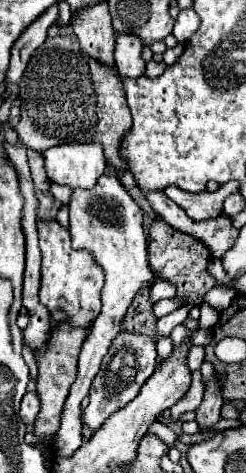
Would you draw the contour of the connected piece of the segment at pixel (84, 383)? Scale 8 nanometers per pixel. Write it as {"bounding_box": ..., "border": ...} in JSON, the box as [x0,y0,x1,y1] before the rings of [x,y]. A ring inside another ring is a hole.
{"bounding_box":[55,173,155,457],"border":[[[109,173],[99,177],[97,185],[89,191],[77,189],[71,193],[69,201],[69,233],[73,241],[73,249],[87,249],[93,253],[95,261],[105,271],[105,287],[101,293],[103,309],[95,319],[91,333],[87,335],[81,355],[79,355],[79,373],[75,383],[71,385],[69,397],[65,401],[61,413],[61,427],[55,435],[55,451],[61,457],[73,455],[83,445],[83,425],[81,425],[81,401],[87,397],[91,389],[91,381],[99,371],[101,359],[105,357],[111,341],[117,337],[121,329],[121,319],[133,301],[135,293],[143,285],[151,285],[155,275],[147,263],[147,241],[143,235],[143,211],[125,191],[121,181]]]}

